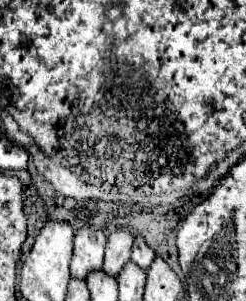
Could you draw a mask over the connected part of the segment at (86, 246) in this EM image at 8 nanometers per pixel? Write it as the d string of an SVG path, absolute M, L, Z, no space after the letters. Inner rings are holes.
M85 225L75 233L73 259L71 259L71 277L85 279L85 275L103 265L105 253L105 235L93 225Z

